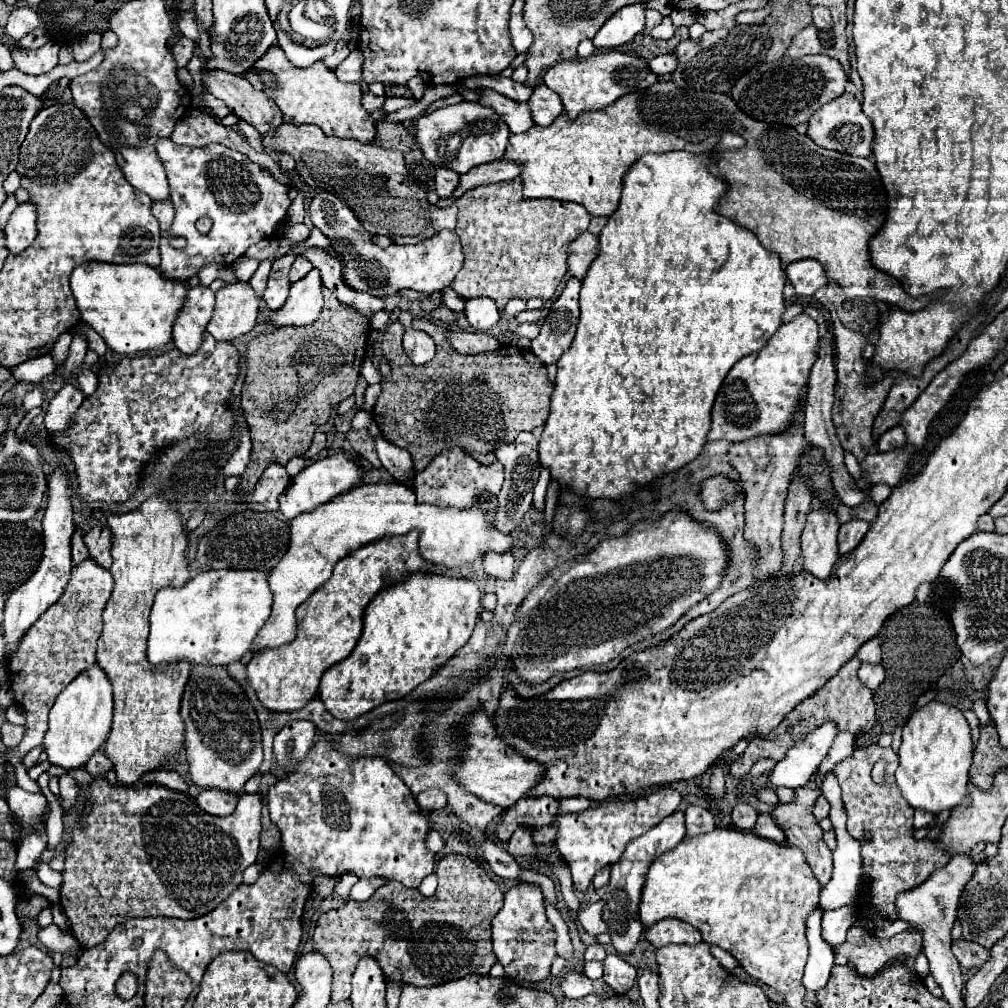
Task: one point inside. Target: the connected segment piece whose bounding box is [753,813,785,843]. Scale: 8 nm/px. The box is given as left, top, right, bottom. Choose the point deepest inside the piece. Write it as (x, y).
(766, 827)

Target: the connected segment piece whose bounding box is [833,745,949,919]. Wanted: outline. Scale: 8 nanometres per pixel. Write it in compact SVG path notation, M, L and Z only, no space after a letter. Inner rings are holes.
M869 745L869 747L861 747L855 749L855 753L841 761L839 765L835 765L835 773L841 785L841 795L843 795L843 805L845 805L845 813L847 813L847 831L851 837L861 841L861 857L863 857L863 877L867 881L867 891L869 897L863 897L861 901L871 903L883 917L887 919L897 919L897 911L895 911L895 895L899 891L907 891L917 887L919 883L923 883L935 869L939 869L941 865L949 863L949 855L945 855L941 849L937 849L937 845L933 841L917 841L913 837L913 807L907 805L907 801L901 797L893 771L899 767L899 757L891 747L879 747L879 745ZM885 759L885 777L883 783L877 785L871 779L871 769L875 765L875 761ZM865 833L871 835L871 839L865 839Z

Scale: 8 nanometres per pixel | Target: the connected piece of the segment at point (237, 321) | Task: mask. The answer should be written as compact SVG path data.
M249 283L225 285L217 291L215 313L207 331L217 341L233 341L255 327L259 315L259 297Z

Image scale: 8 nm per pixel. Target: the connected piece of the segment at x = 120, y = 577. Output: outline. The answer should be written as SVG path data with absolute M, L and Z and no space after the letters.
M163 493L151 495L135 511L109 515L107 525L113 533L113 547L111 547L113 565L109 571L115 579L115 585L103 609L103 631L97 641L97 665L101 665L101 669L107 673L113 685L115 711L113 711L113 727L105 741L105 755L113 761L117 781L121 785L133 785L145 771L161 769L161 765L169 755L177 755L183 751L185 725L179 715L179 703L191 673L191 665L179 663L179 665L151 667L147 661L147 637L149 637L149 613L157 591L167 585L183 585L189 581L189 559L187 559L189 543L181 513L175 509L175 503L171 503Z

